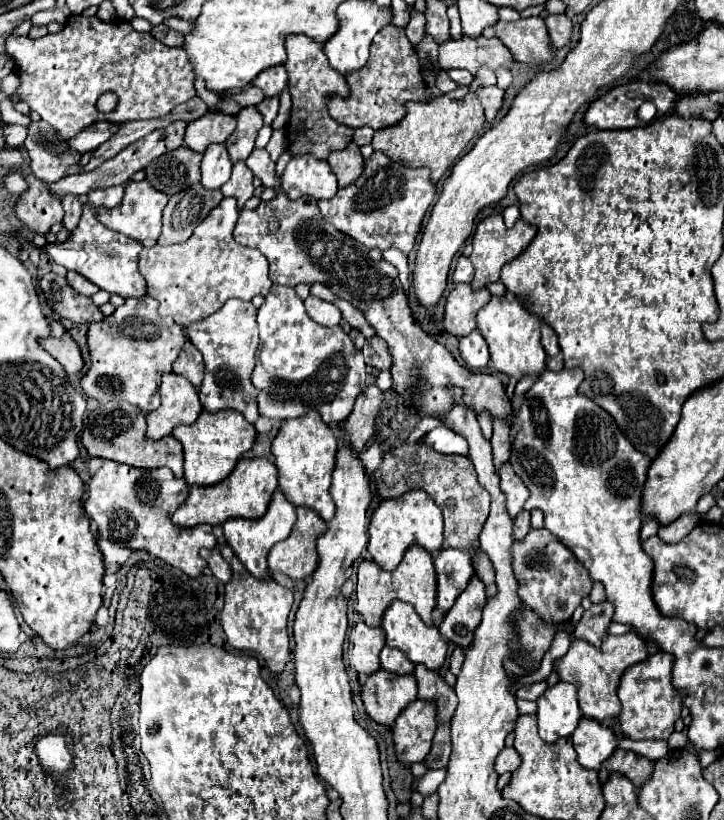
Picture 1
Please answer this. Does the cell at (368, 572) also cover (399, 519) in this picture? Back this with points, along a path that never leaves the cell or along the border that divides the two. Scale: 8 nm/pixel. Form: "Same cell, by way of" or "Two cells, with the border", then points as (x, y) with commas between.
Two cells, with the border (368, 557), (372, 559), (373, 562), (376, 562), (376, 565), (381, 566), (383, 570), (388, 570), (389, 572), (391, 572)

